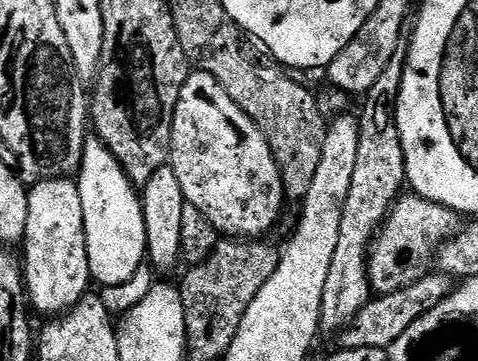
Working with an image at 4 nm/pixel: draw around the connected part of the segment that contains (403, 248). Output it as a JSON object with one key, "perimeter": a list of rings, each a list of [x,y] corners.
{"perimeter":[[[416,193],[402,194],[395,201],[391,211],[385,219],[377,237],[377,249],[368,256],[367,275],[369,277],[370,290],[379,297],[390,296],[416,282],[416,274],[409,273],[405,258],[414,247],[425,248],[427,241],[442,242],[452,232],[453,212],[449,207],[432,202]]]}

